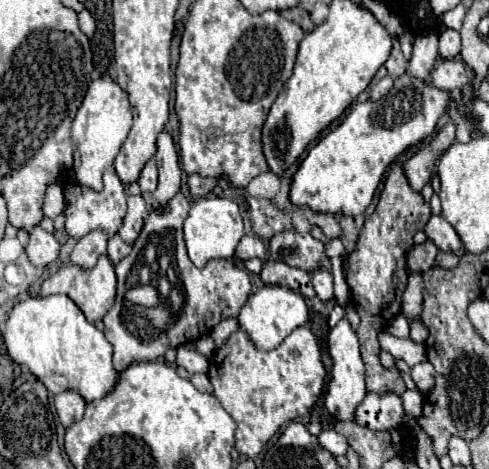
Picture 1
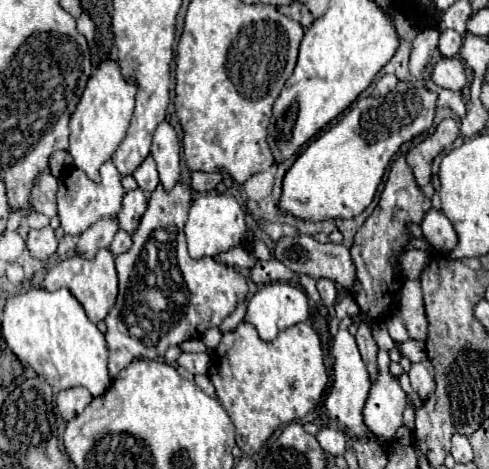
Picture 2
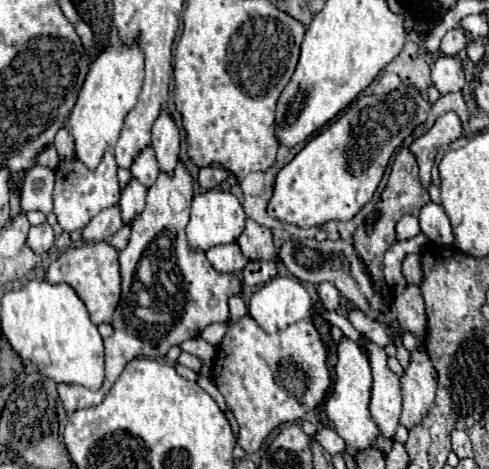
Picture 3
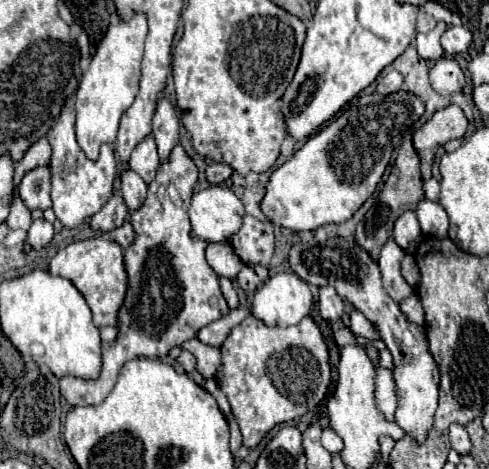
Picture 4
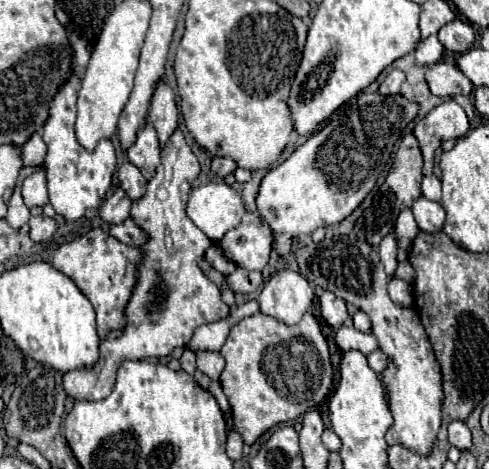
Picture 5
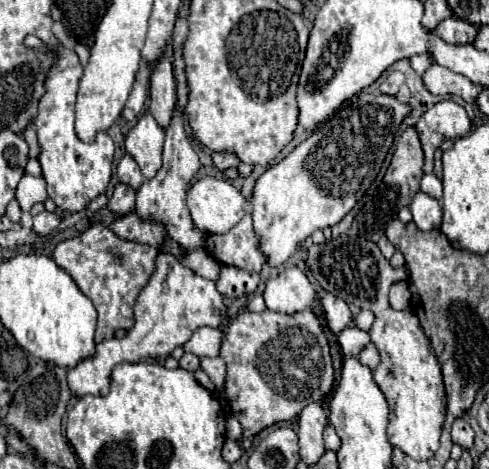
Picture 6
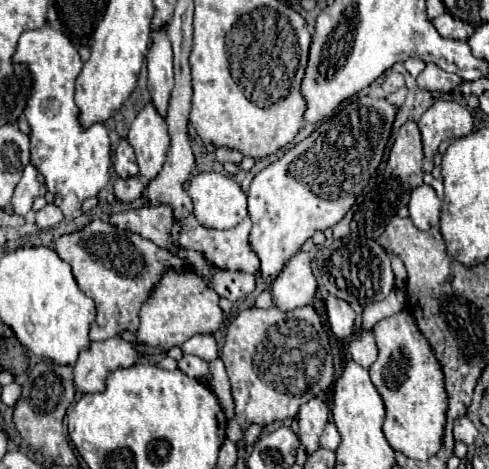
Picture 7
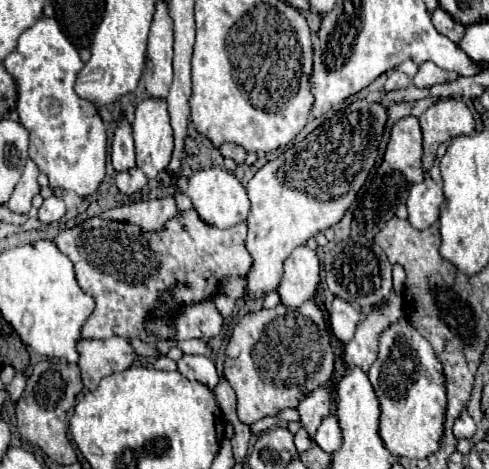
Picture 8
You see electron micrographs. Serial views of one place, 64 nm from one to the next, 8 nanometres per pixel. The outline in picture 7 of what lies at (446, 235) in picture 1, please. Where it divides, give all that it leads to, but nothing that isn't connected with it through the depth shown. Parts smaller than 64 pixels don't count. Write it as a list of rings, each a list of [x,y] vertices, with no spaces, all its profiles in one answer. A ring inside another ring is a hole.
[[[426,184],[412,190],[408,210],[418,230],[428,230],[440,222],[440,198]]]

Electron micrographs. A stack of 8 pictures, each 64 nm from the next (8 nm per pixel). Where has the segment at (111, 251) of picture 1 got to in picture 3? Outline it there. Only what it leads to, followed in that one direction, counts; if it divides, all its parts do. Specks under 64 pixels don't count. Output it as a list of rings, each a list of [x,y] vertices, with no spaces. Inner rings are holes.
[[[122,226],[108,242],[110,242],[110,246],[114,246],[120,252],[120,250],[124,250],[128,246],[128,240],[130,240],[130,228]]]

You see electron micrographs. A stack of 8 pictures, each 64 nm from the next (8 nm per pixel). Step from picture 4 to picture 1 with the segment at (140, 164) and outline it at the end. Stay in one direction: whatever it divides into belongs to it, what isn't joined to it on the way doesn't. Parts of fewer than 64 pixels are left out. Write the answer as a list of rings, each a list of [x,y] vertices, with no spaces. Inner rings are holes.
[[[148,162],[144,166],[138,184],[140,184],[144,194],[150,194],[150,192],[156,190],[156,186],[158,186],[158,168],[156,168],[156,162]]]

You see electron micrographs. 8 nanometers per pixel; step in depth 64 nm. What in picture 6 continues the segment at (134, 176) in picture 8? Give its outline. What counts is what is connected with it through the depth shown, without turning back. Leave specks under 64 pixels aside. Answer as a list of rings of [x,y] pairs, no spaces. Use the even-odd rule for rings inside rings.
[[[118,184],[114,188],[112,198],[108,200],[108,210],[118,216],[124,216],[124,214],[132,212],[134,200],[136,200],[136,192],[132,192],[132,188],[128,188],[126,184]]]

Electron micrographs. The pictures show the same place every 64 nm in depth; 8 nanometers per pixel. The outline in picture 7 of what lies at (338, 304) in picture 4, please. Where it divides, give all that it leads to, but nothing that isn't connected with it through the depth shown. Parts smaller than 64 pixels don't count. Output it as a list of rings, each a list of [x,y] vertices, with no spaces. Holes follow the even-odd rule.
[[[328,296],[326,298],[326,316],[328,316],[328,324],[330,330],[336,338],[346,338],[348,334],[352,334],[354,330],[354,310],[350,308],[348,302],[336,298],[336,296]]]

